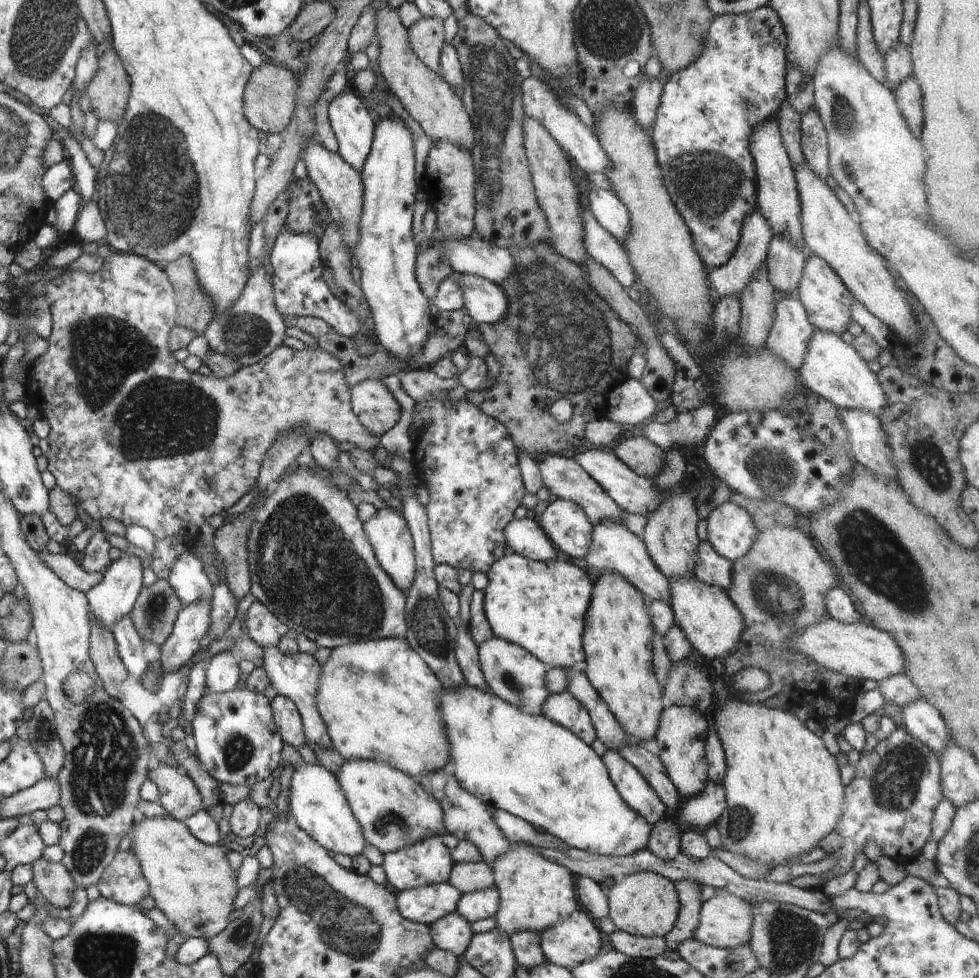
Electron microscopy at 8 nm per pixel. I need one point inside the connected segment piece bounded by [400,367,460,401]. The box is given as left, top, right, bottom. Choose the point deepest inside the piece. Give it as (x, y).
(418, 383)

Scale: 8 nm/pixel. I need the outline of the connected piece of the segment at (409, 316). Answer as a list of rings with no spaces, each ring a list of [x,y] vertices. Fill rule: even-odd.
[[[376,116],[371,151],[364,163],[361,178],[364,184],[364,202],[362,203],[362,218],[360,218],[360,234],[358,234],[360,238],[354,248],[354,265],[360,268],[360,286],[370,306],[381,348],[400,360],[406,360],[424,348],[434,320],[430,315],[429,299],[424,296],[416,280],[419,247],[414,243],[412,216],[419,185],[415,180],[415,150],[411,132],[402,118]]]

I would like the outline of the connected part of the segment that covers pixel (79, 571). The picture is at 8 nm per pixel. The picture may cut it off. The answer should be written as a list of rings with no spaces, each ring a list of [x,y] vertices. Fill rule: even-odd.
[[[47,549],[38,552],[40,560],[64,582],[72,588],[80,592],[87,592],[90,588],[101,581],[100,572],[86,572],[81,568],[80,564],[70,555],[65,554],[65,551],[58,554],[52,554]]]

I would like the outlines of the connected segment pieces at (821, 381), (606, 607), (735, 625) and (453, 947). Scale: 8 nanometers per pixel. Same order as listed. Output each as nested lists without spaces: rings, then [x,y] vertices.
[[[817,329],[808,344],[808,352],[800,366],[799,374],[803,386],[820,398],[832,402],[838,409],[862,410],[872,412],[880,421],[882,410],[886,406],[886,394],[876,378],[876,374],[868,368],[865,360],[851,344],[846,343],[840,335]]]
[[[608,570],[598,577],[592,590],[591,604],[584,616],[583,649],[586,658],[581,667],[588,677],[589,684],[592,684],[594,690],[612,711],[620,728],[637,740],[642,738],[654,740],[666,701],[664,689],[658,684],[658,679],[654,674],[652,638],[654,638],[655,629],[651,623],[649,605],[644,600],[646,596],[634,584],[630,584],[620,572]]]
[[[694,577],[669,578],[670,605],[675,624],[686,634],[688,642],[701,656],[710,658],[717,664],[723,661],[740,642],[740,636],[746,628],[744,616],[728,598],[727,591],[719,586],[702,583]]]
[[[454,913],[436,920],[429,927],[432,942],[436,947],[451,952],[458,958],[464,956],[473,935],[469,922]]]

